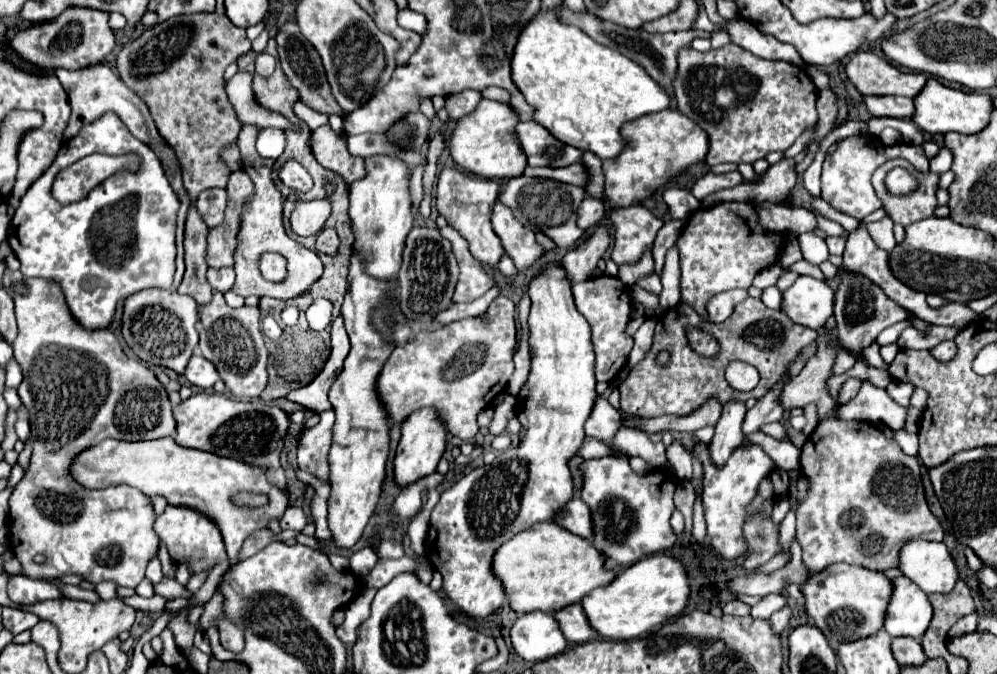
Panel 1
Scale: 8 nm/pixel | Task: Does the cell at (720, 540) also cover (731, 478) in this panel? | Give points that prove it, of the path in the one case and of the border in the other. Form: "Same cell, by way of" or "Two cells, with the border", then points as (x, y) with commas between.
Same cell, by way of (721, 539), (725, 509)

